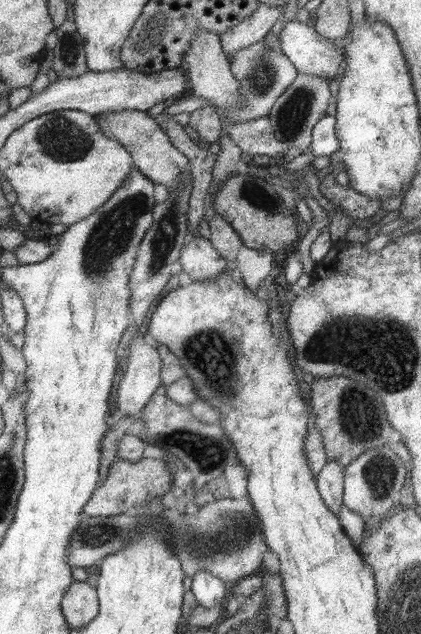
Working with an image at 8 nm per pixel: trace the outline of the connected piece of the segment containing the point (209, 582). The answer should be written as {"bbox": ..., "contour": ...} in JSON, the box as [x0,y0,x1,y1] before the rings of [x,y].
{"bbox":[191,570,230,609],"contour":[[[200,570],[194,575],[191,590],[198,604],[208,609],[224,605],[230,595],[228,584],[206,570]]]}

